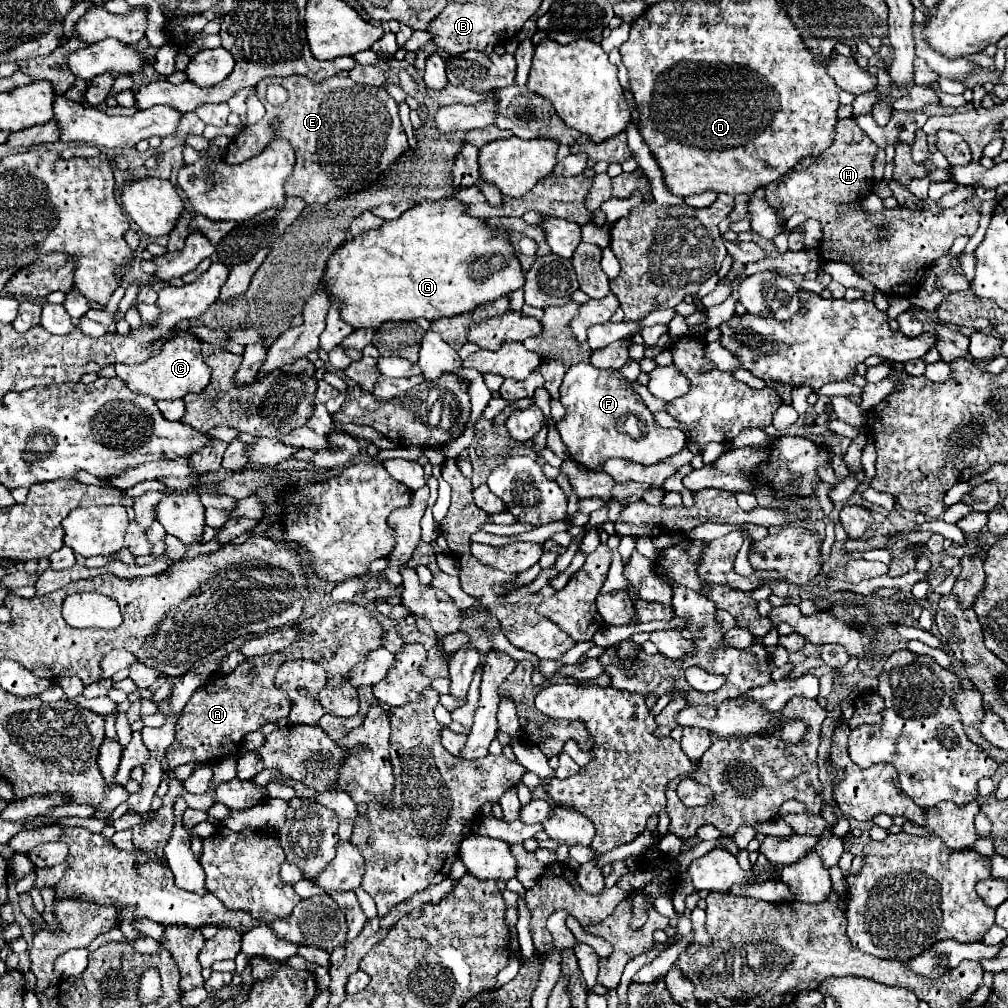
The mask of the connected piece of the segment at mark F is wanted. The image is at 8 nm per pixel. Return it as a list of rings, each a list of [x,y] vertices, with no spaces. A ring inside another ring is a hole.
[[[591,364],[571,366],[559,388],[565,418],[557,422],[561,440],[567,446],[569,456],[585,468],[601,468],[609,458],[633,460],[637,464],[655,464],[663,458],[677,454],[685,444],[685,434],[679,428],[661,428],[641,396],[633,390],[619,370],[599,370]]]

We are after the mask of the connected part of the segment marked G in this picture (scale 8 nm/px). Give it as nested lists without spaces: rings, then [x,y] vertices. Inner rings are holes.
[[[423,200],[403,212],[397,220],[389,220],[377,230],[361,232],[339,244],[325,264],[321,278],[323,290],[329,294],[331,302],[341,302],[341,320],[353,328],[377,330],[383,322],[389,320],[409,322],[425,318],[431,322],[443,316],[471,312],[479,304],[515,292],[525,284],[523,270],[517,256],[513,254],[509,238],[487,228],[483,222],[485,220],[465,214],[465,208],[457,200]]]

